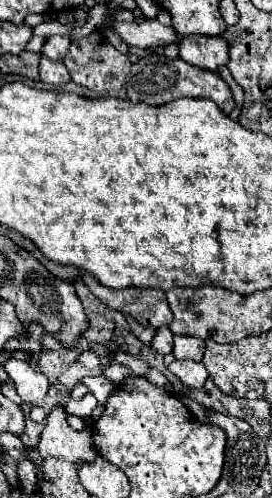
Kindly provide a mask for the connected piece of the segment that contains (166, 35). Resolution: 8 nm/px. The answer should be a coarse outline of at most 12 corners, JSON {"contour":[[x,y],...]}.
{"contour":[[157,19],[121,23],[113,29],[127,45],[147,49],[179,41]]}

